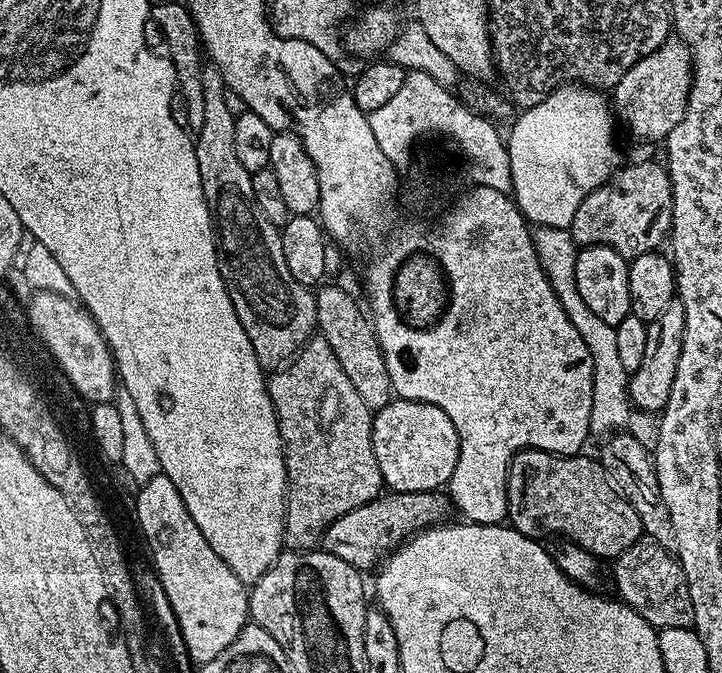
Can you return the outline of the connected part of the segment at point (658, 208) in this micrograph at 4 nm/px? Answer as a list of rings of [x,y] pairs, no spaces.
[[[644,160],[641,164],[621,167],[608,183],[598,190],[586,194],[574,210],[571,234],[572,241],[578,246],[590,244],[609,244],[618,254],[622,254],[627,261],[631,261],[638,254],[655,252],[661,247],[660,243],[669,239],[672,230],[672,187],[668,177],[668,169],[663,163],[655,164],[652,160]]]

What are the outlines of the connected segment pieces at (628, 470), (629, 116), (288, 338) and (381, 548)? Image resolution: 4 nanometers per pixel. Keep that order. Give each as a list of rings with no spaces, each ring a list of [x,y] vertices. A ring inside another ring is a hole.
[[[621,430],[615,434],[609,435],[603,441],[604,444],[598,453],[598,459],[601,466],[604,467],[608,474],[609,480],[616,486],[616,491],[626,498],[626,502],[630,502],[630,506],[634,506],[634,514],[638,514],[638,522],[640,523],[640,531],[653,544],[660,545],[661,548],[671,549],[674,542],[674,525],[670,523],[670,510],[666,510],[666,502],[662,502],[662,494],[658,490],[658,474],[656,473],[656,462],[653,453],[639,440],[636,436],[631,436],[631,431]]]
[[[670,38],[654,54],[634,62],[626,74],[622,74],[620,83],[611,93],[614,116],[620,120],[640,140],[663,141],[682,122],[686,110],[688,91],[692,89],[692,54],[684,41]]]
[[[214,66],[205,67],[200,73],[200,81],[206,98],[206,110],[202,110],[202,126],[195,133],[194,143],[198,174],[202,174],[202,194],[212,215],[212,231],[216,237],[216,257],[220,263],[220,273],[230,294],[230,302],[234,302],[238,322],[242,322],[242,330],[246,330],[246,338],[250,338],[250,346],[254,348],[260,367],[275,370],[287,364],[317,331],[316,297],[310,291],[309,285],[299,284],[294,274],[290,274],[290,269],[286,267],[286,254],[282,254],[280,229],[275,228],[261,214],[256,204],[252,173],[246,170],[246,166],[242,166],[238,153],[234,150],[236,117],[226,107],[226,89],[220,71]]]
[[[443,491],[394,492],[381,494],[375,500],[366,502],[350,514],[342,514],[324,532],[323,551],[350,562],[350,566],[361,570],[375,569],[389,554],[396,551],[405,540],[426,528],[440,526],[449,519],[450,500]]]

